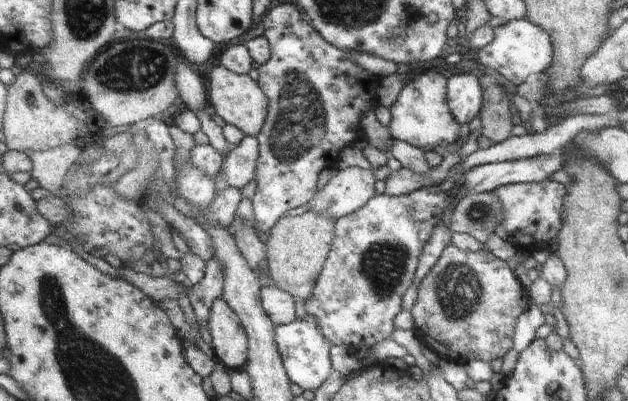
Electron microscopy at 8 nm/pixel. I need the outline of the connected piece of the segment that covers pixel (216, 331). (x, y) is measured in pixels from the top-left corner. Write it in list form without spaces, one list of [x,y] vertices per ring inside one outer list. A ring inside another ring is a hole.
[[[215,300],[213,308],[211,310],[211,318],[209,318],[209,328],[212,341],[212,350],[214,356],[219,358],[221,365],[225,368],[231,368],[232,370],[242,370],[246,366],[248,351],[249,351],[249,340],[247,340],[247,332],[243,328],[239,316],[231,309],[231,306],[225,302],[225,300]]]

